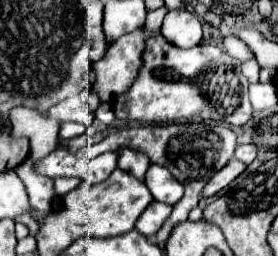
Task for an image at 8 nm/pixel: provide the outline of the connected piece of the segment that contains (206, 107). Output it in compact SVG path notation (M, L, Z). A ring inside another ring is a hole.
M154 33L150 35L150 39L146 41L146 51L144 51L144 57L142 57L142 67L138 71L138 79L134 79L134 83L130 85L130 91L126 91L126 95L118 95L112 99L112 109L114 109L114 115L118 119L134 119L138 123L158 123L158 125L164 125L164 123L182 123L182 119L186 121L194 121L196 117L204 119L204 121L226 121L230 125L244 125L250 117L252 117L252 105L248 101L248 81L246 77L238 71L236 67L236 59L228 57L226 51L222 47L216 47L216 45L198 45L198 47L192 47L192 49L180 49L180 47L174 47L170 41L166 41L166 37L162 37L162 33ZM226 63L232 63L232 69L226 67Z

